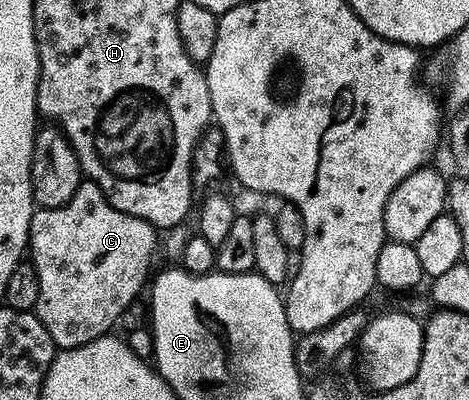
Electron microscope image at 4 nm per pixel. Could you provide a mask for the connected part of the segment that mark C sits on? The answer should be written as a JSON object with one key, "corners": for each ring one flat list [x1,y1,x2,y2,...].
{"corners":[[88,180,82,181,82,186,77,191,68,195,67,201,61,206,50,206,48,208,37,208,33,211,33,219,29,225,30,233,29,244,27,247,31,257,32,266,37,273,38,280,38,302,35,307,37,319,43,324,43,328,47,328,47,332,51,336,54,347,61,350,73,350,76,346,87,344,96,338,104,338,110,333,109,330,121,318,121,313,132,304,137,298,137,293,141,290,141,285,150,277,149,265,153,262,153,249,157,246,158,231,149,222,145,222,142,218,131,216,127,212,119,212,105,198,105,194,101,189]]}

